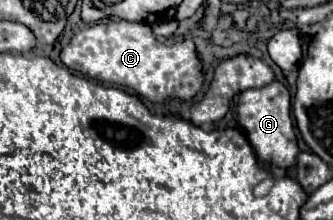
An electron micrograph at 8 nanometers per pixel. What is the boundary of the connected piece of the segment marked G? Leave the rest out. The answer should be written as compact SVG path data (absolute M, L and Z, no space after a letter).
M275 81L261 89L243 91L239 95L237 115L239 115L239 125L243 127L243 133L251 143L259 161L269 161L271 165L277 165L281 169L289 169L295 165L299 147L291 121L291 96L283 83Z

